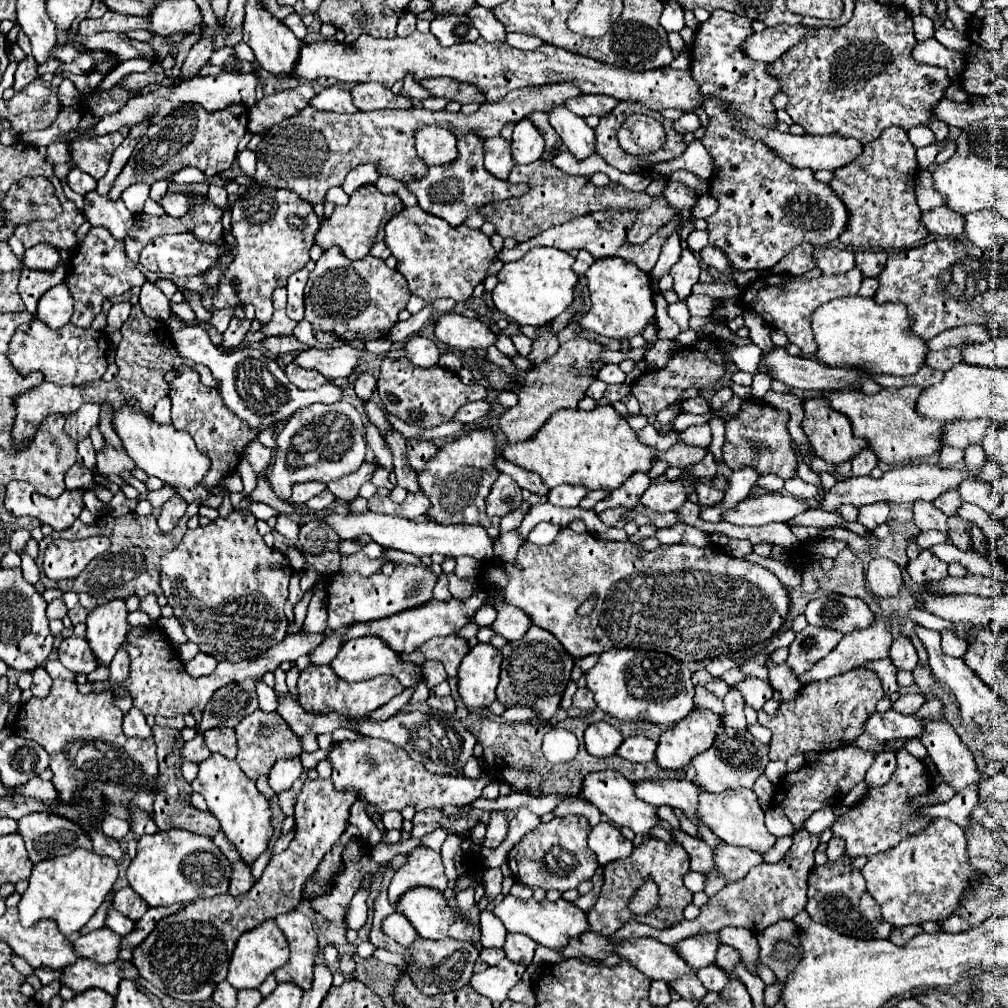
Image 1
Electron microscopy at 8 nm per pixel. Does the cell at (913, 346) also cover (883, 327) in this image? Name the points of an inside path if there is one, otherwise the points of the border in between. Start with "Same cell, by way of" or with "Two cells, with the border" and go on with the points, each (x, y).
Same cell, by way of (895, 338)

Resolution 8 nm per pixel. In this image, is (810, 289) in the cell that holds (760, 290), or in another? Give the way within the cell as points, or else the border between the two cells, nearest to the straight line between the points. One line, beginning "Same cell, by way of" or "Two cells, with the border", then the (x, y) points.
Same cell, by way of (785, 290)

